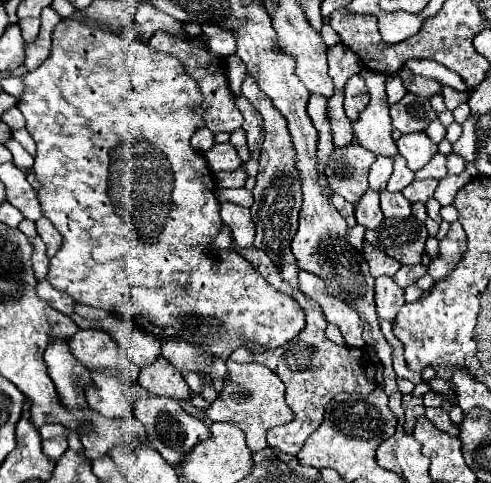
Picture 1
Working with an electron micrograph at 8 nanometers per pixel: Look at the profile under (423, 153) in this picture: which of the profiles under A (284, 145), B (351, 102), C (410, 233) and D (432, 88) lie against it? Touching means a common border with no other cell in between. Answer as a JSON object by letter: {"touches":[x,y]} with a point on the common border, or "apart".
{"A":"apart","B":"apart","C":"apart","D":"apart"}

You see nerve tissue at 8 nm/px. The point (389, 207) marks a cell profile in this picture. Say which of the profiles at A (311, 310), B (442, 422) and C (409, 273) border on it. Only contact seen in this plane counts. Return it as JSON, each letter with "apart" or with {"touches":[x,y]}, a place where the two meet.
{"A":"apart","B":"apart","C":"apart"}

